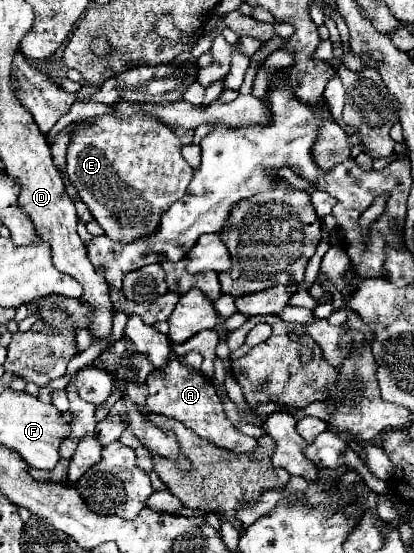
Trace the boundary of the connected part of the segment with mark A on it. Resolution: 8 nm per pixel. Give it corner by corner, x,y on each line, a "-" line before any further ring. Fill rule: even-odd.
172,359
162,369
156,369
154,373
150,373
150,377
146,379
146,385
148,385
146,405
152,413
178,419
188,429
192,429
196,435
200,435
202,439
208,439
216,447
222,447
234,453
248,453
256,449
256,439
236,431
236,427
228,421
212,381
202,371
194,371
182,361

